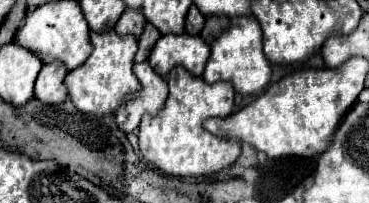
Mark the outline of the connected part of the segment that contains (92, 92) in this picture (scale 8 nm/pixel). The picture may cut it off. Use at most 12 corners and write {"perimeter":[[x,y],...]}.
{"perimeter":[[91,33],[93,51],[65,77],[85,115],[115,115],[141,85],[137,41]]}

